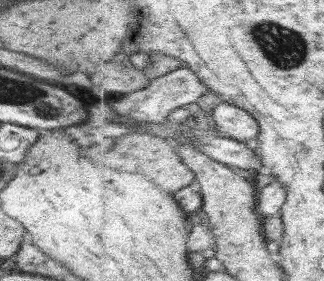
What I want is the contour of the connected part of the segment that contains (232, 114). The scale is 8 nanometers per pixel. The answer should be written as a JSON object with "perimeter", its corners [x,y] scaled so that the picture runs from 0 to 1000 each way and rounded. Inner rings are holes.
{"perimeter":[[[679,359],[654,395],[673,480],[772,505],[806,477],[799,434],[756,388]]]}

